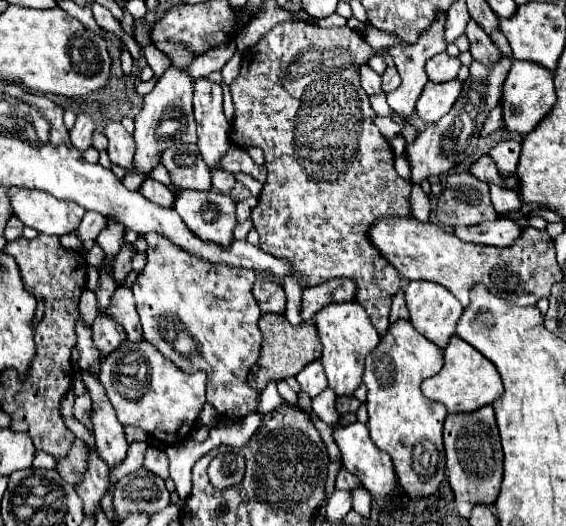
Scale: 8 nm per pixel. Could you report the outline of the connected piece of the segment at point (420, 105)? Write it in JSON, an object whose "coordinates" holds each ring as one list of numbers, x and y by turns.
{"coordinates":[[451,80,451,82,443,82,443,84,427,82,417,100,417,106,415,106,419,118,427,124,441,120,451,110,455,100,459,98,461,86,463,86,461,80]]}

